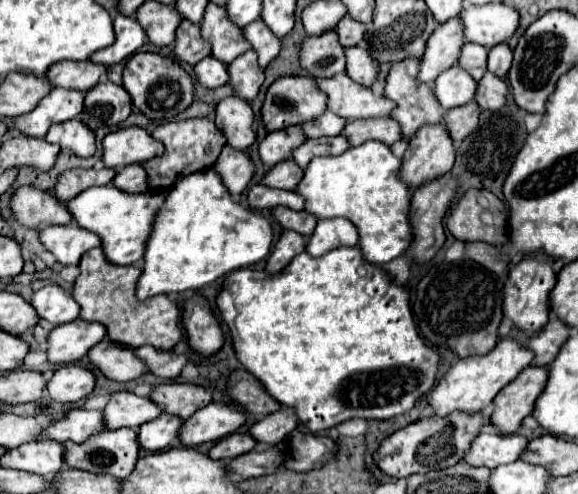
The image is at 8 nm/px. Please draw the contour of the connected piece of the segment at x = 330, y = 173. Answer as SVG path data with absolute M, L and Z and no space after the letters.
M370 140L340 156L314 158L296 192L306 200L306 212L316 218L342 216L354 222L364 258L374 264L388 264L402 256L414 240L410 222L410 188L400 180L400 166L402 160L392 154L390 146Z

